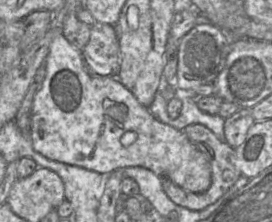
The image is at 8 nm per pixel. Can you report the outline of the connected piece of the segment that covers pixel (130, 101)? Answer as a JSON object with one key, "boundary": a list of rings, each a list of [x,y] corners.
{"boundary":[[[58,35],[51,43],[49,53],[44,62],[45,78],[35,93],[32,105],[31,142],[33,149],[50,160],[62,162],[73,166],[85,168],[100,174],[111,174],[115,171],[123,171],[127,167],[139,166],[153,171],[162,178],[168,178],[174,184],[190,192],[205,192],[211,185],[211,165],[207,156],[199,150],[186,136],[176,128],[157,120],[149,108],[141,105],[135,96],[120,82],[118,78],[95,76],[86,69],[81,50],[72,46],[63,35]]]}

